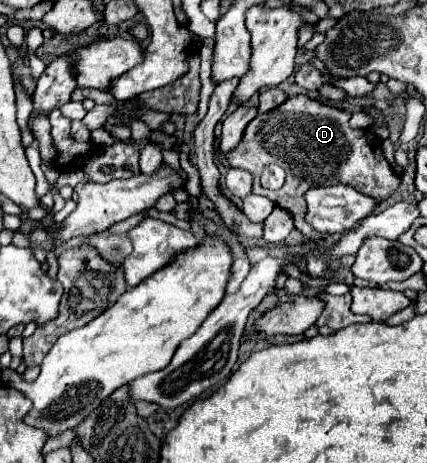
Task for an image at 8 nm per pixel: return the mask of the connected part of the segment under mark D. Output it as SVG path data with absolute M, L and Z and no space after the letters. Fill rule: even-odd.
M304 94L288 98L278 108L258 114L244 130L244 136L236 148L226 152L230 166L244 168L254 174L254 194L270 198L276 206L288 210L294 218L296 228L308 238L318 240L324 236L314 236L314 230L304 222L304 192L318 186L350 184L358 192L386 200L400 186L400 176L394 174L392 166L382 154L382 140L370 130L354 130L348 126L350 114L332 106L324 106ZM278 164L286 170L286 182L276 196L272 190L262 188L260 174L264 166Z

